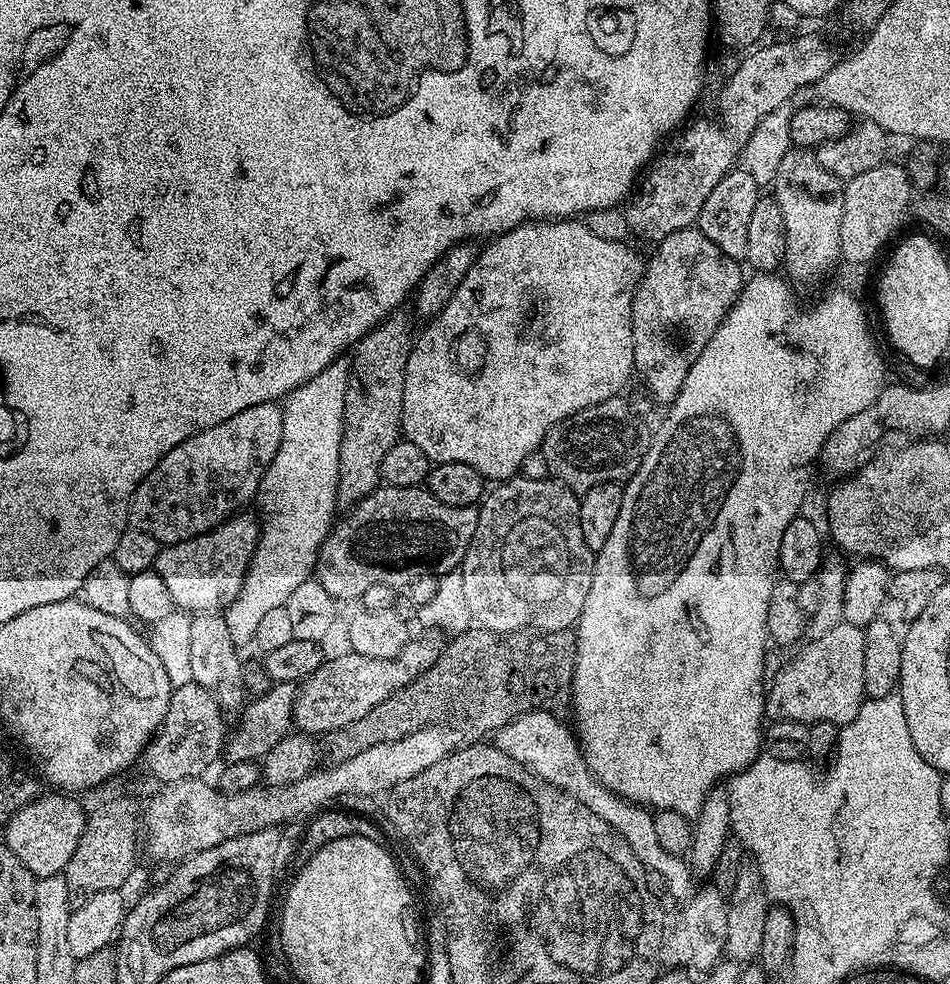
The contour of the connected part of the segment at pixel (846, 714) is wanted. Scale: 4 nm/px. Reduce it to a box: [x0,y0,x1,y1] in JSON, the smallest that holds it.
[766,623,866,726]

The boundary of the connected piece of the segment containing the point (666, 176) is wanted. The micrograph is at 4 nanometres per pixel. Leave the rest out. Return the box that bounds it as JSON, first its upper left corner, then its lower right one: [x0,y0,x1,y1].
[622,35,837,242]

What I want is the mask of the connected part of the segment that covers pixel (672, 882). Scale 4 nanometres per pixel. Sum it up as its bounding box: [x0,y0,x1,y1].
[494,710,694,895]

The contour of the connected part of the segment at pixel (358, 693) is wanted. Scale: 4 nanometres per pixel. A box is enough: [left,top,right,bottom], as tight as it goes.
[292,630,445,734]

